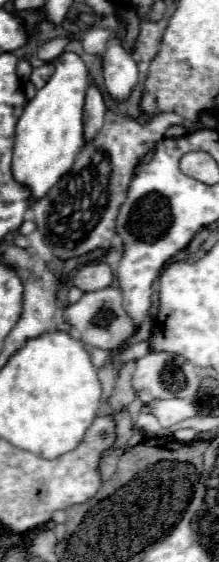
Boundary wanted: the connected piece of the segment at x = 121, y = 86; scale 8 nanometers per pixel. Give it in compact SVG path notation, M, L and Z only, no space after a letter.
M117 37L109 41L109 49L105 53L103 79L109 97L119 103L129 99L131 91L139 81L137 63L131 59L131 53L121 47L121 41Z

